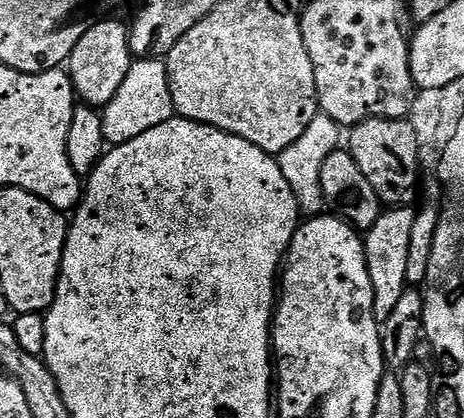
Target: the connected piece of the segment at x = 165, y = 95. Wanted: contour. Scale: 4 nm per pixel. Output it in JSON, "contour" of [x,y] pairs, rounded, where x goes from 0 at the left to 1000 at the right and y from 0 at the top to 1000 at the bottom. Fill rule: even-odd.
{"contour":[[[291,139],[276,165],[276,184],[267,184],[250,232],[218,258],[224,289],[224,328],[231,344],[274,342],[302,318],[319,318],[319,309],[336,309],[336,299],[353,299],[353,289],[377,282],[379,268],[358,156],[349,141]]]}

